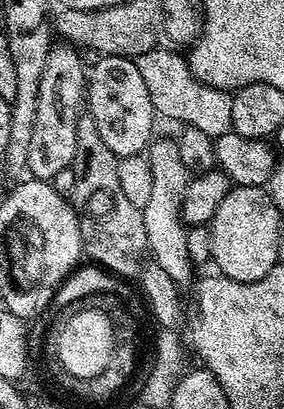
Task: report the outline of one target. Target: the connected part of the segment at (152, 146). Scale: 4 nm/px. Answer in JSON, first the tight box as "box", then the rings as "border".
{"box":[143,136,194,284],"border":[[[172,136],[171,138],[159,138],[157,137],[155,140],[149,142],[146,151],[146,157],[150,164],[150,173],[152,174],[150,201],[148,201],[143,209],[148,254],[151,261],[156,262],[158,268],[162,268],[162,272],[166,272],[166,276],[170,276],[172,282],[183,284],[183,282],[190,281],[189,283],[191,283],[193,281],[192,270],[194,271],[194,263],[190,260],[190,252],[186,250],[186,236],[188,235],[188,231],[184,225],[184,221],[180,218],[180,213],[182,212],[182,196],[186,196],[190,171],[185,161],[182,160],[177,139]]]}

